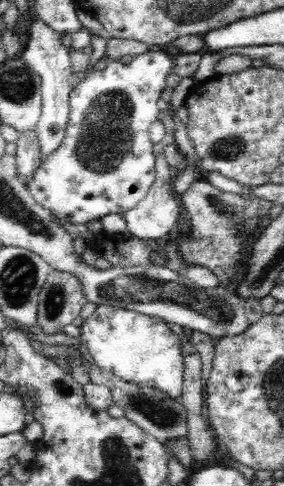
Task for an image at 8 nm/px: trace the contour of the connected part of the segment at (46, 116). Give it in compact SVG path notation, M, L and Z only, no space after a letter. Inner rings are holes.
M42 21L30 23L28 33L25 33L28 45L24 45L21 58L31 71L38 73L41 78L41 118L35 128L35 133L40 145L41 160L60 149L62 141L66 139L70 115L70 92L72 84L69 83L73 75L71 58L66 47L61 41L61 35L56 34Z

